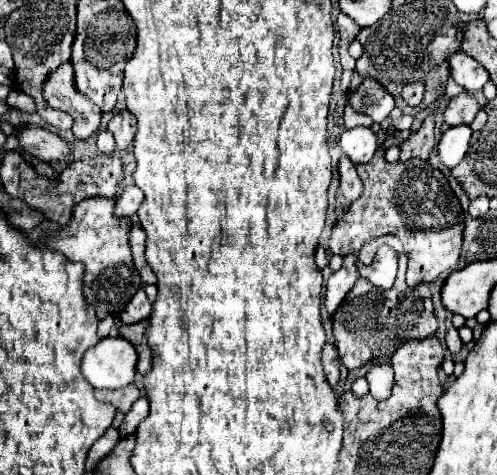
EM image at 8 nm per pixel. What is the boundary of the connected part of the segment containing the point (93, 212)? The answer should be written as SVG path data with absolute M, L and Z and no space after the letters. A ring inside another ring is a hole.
M88 198L80 202L74 210L74 218L68 228L50 234L46 246L62 252L72 262L82 262L86 266L84 274L84 294L100 318L108 314L118 314L130 302L130 298L142 288L140 274L132 260L130 250L130 218L114 216L114 198Z

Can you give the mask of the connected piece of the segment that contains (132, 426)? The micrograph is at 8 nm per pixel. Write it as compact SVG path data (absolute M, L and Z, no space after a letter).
M140 396L140 398L132 404L130 412L124 416L124 422L122 422L120 430L122 430L124 434L132 436L132 434L136 432L138 424L148 416L148 410L150 410L150 406L148 406L148 398L146 398L146 396Z

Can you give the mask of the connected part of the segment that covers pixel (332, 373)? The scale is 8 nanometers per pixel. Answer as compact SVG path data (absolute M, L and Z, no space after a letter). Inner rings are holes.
M330 344L324 346L322 350L322 366L326 372L326 380L330 386L336 386L338 378L340 378L340 370L338 370L338 350Z

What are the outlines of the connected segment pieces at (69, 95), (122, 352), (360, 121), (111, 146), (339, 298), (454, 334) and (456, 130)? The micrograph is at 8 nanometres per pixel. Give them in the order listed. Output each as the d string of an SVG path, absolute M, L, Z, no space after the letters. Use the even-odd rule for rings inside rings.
M72 64L60 66L60 70L56 70L56 74L52 74L52 78L48 78L48 84L44 86L44 98L54 110L68 112L74 118L72 132L76 138L80 138L80 140L90 138L98 130L102 110L98 106L94 106L76 88Z
M106 336L82 360L82 374L94 388L120 390L134 382L138 354L122 336Z
M346 104L346 110L344 110L344 124L346 128L356 128L356 126L372 126L372 118L368 118L366 114L358 114L352 110L352 106Z
M100 130L96 144L98 144L98 150L104 154L112 154L116 150L116 142L114 142L110 130Z
M344 258L342 268L328 278L324 306L326 306L326 312L330 318L334 318L336 310L340 308L340 304L344 302L344 298L348 296L348 292L352 290L352 286L356 284L358 278L360 278L360 274L356 270L354 258Z
M450 328L448 330L448 334L446 334L446 346L448 346L448 350L450 350L450 354L458 354L460 350L462 350L462 340L460 340L460 336L458 336L458 330L456 328Z
M466 124L460 126L452 126L446 132L442 132L440 142L438 142L438 156L440 162L448 168L454 168L456 164L462 162L466 150L468 150L468 142L470 142L472 130Z

